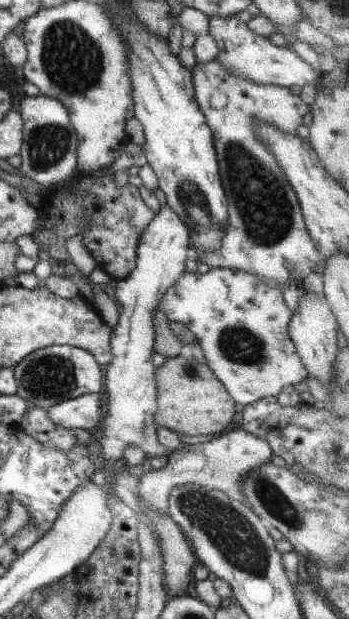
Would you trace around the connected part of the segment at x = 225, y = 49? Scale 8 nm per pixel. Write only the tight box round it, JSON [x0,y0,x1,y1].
[208,16,319,87]

